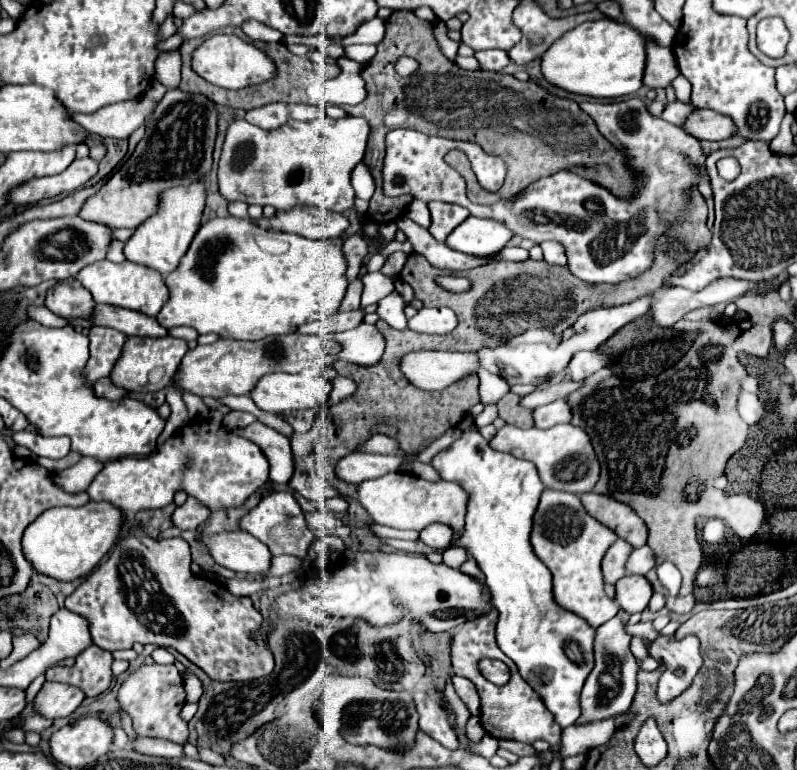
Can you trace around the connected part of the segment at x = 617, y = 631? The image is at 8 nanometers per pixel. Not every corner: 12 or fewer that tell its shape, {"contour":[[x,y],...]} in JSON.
{"contour":[[618,618],[596,630],[576,726],[630,708],[640,666]]}

